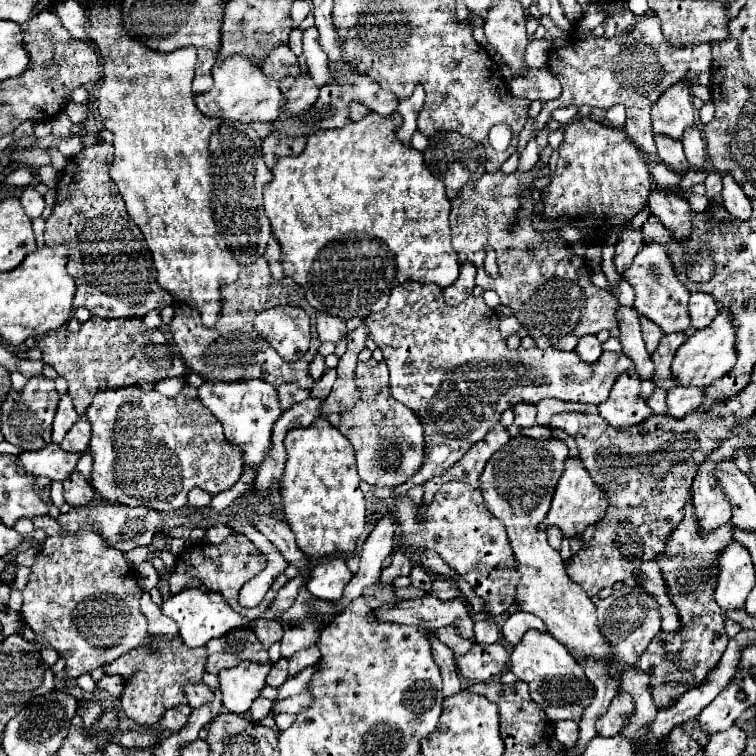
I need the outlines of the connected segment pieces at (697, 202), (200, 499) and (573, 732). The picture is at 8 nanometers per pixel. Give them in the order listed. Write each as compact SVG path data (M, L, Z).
M690 193L688 203L692 205L692 211L694 211L694 213L704 213L704 209L708 209L708 197L706 197L706 195Z
M192 489L188 493L188 505L194 509L194 511L204 511L208 505L210 505L210 499L212 495L204 493L202 489Z
M558 721L556 723L556 739L564 745L564 747L572 747L576 745L576 737L578 737L578 723L576 721Z

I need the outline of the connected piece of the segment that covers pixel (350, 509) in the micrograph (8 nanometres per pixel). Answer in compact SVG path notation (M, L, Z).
M318 417L310 427L290 429L284 447L288 459L282 481L282 503L298 547L310 557L354 551L366 525L366 501L348 437L332 427L326 417Z

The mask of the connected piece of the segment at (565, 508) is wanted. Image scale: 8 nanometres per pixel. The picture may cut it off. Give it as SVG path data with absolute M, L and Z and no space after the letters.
M568 457L564 461L564 473L554 491L552 507L548 511L548 517L544 519L544 529L550 525L556 525L558 529L562 529L566 537L574 537L574 535L580 535L588 525L598 523L604 517L606 509L608 509L606 491L598 483L594 483L588 469L582 465L580 457Z

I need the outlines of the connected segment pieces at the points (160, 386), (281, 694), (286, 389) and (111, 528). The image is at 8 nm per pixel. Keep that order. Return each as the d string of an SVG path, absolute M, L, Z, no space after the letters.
M164 379L164 381L154 383L154 391L158 391L164 397L176 397L182 385L184 385L184 379Z
M316 663L316 665L308 667L308 669L304 669L302 673L298 673L296 677L288 677L286 683L284 683L282 687L278 687L278 697L274 699L274 703L282 701L282 699L288 699L288 697L292 697L292 695L304 693L304 691L310 687L310 679L312 679L312 675L320 669L320 665L322 665L322 663Z
M296 383L280 385L276 391L280 393L280 405L284 405L284 411L286 411L286 409L290 409L292 405L296 405L296 403L306 401L306 399L310 397L310 391L300 389Z
M120 503L112 505L94 505L94 507L72 507L68 513L58 517L60 523L66 527L68 533L76 533L78 529L88 529L94 533L100 533L110 545L114 545L120 551L130 551L140 545L150 545L158 529L164 527L164 515L156 509L146 509L146 507L128 507Z

